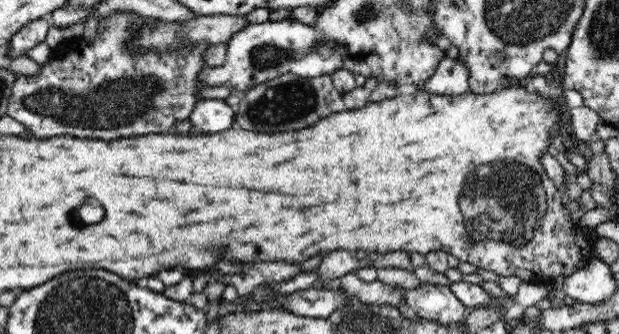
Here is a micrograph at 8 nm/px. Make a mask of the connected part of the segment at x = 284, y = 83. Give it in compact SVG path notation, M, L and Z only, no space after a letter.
M285 74L259 83L240 95L233 128L265 134L286 133L306 129L329 115L343 111L346 111L345 102L342 93L333 86L331 75L304 78Z

